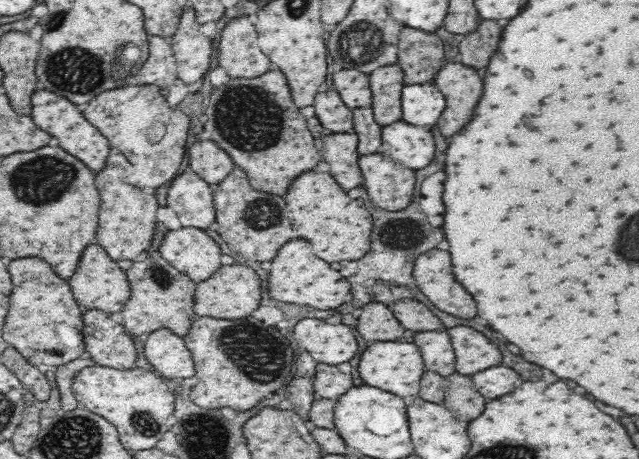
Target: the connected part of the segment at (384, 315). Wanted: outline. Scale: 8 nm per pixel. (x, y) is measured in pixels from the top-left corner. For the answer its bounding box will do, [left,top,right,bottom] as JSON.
[356,302,404,341]

